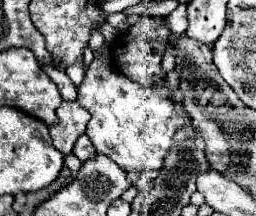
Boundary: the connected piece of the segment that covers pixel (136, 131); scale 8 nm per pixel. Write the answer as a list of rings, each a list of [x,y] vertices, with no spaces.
[[[95,58],[85,72],[83,84],[77,88],[79,104],[83,104],[83,108],[91,114],[87,134],[95,144],[95,150],[111,158],[125,172],[147,172],[161,168],[171,150],[175,132],[191,122],[183,106],[177,108],[177,102],[173,100],[177,88],[179,78],[171,74],[167,74],[163,86],[147,88],[127,76],[111,72],[105,58]]]

